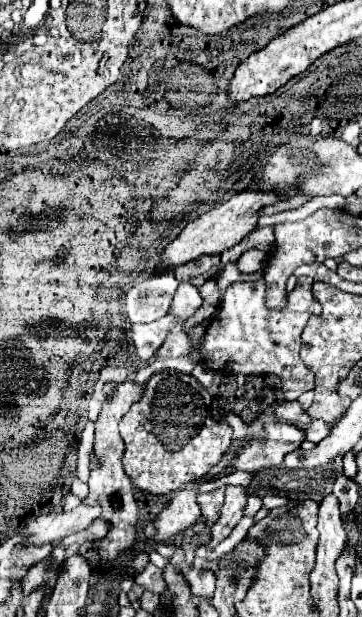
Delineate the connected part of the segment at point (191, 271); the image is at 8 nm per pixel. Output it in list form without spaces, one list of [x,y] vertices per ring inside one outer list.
[[[201,256],[201,260],[177,266],[175,278],[181,282],[191,282],[193,286],[203,286],[219,270],[219,256]]]

